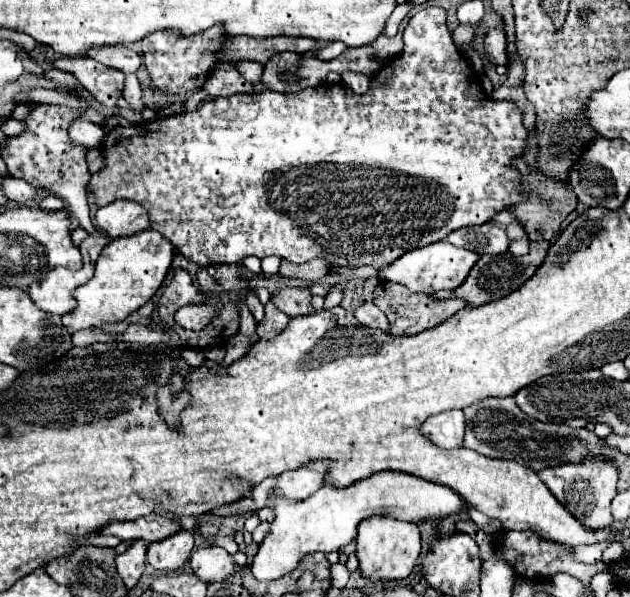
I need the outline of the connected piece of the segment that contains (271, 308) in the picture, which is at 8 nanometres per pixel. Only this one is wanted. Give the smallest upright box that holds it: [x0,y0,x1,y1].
[259,301,290,339]

